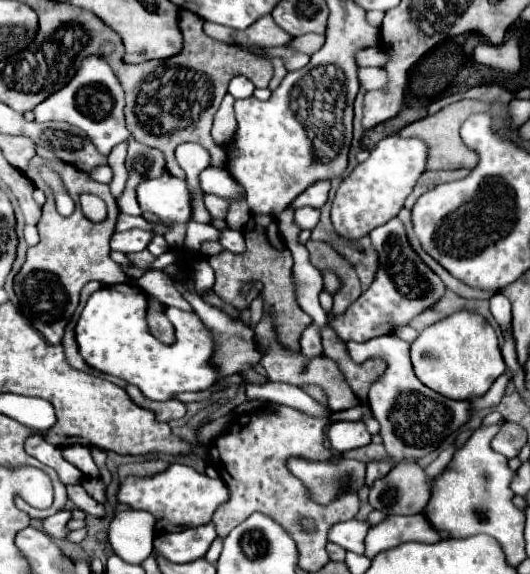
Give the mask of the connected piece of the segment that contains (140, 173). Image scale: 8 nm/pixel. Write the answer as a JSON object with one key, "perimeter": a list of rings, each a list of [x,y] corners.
{"perimeter":[[[130,139],[130,145],[128,145],[126,169],[128,169],[128,189],[122,197],[124,203],[136,201],[136,187],[140,181],[160,177],[160,173],[166,171],[162,153],[158,149],[146,147],[134,139]]]}

